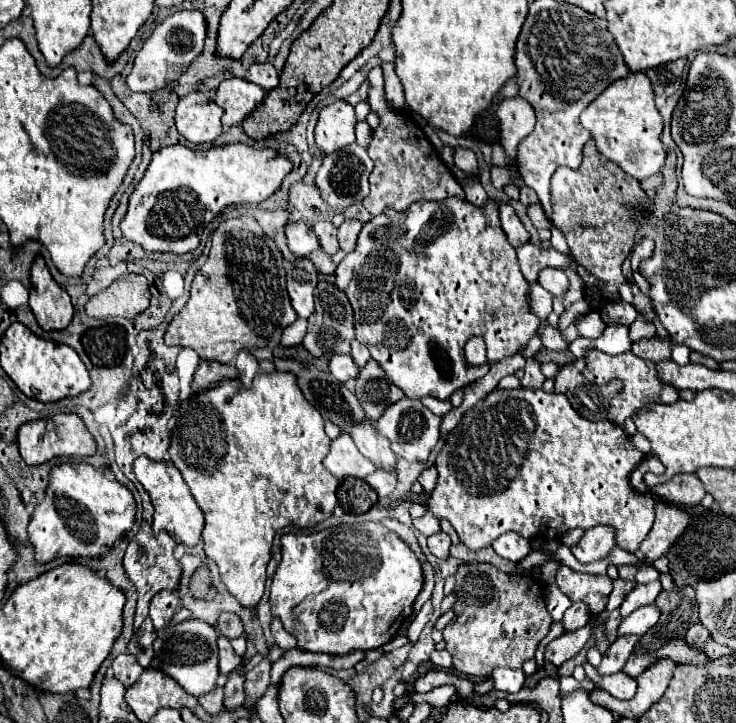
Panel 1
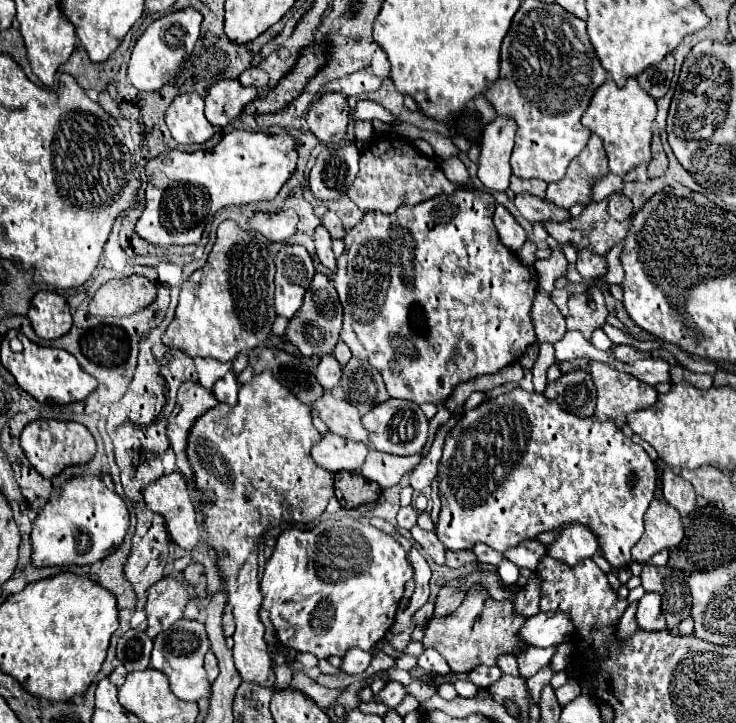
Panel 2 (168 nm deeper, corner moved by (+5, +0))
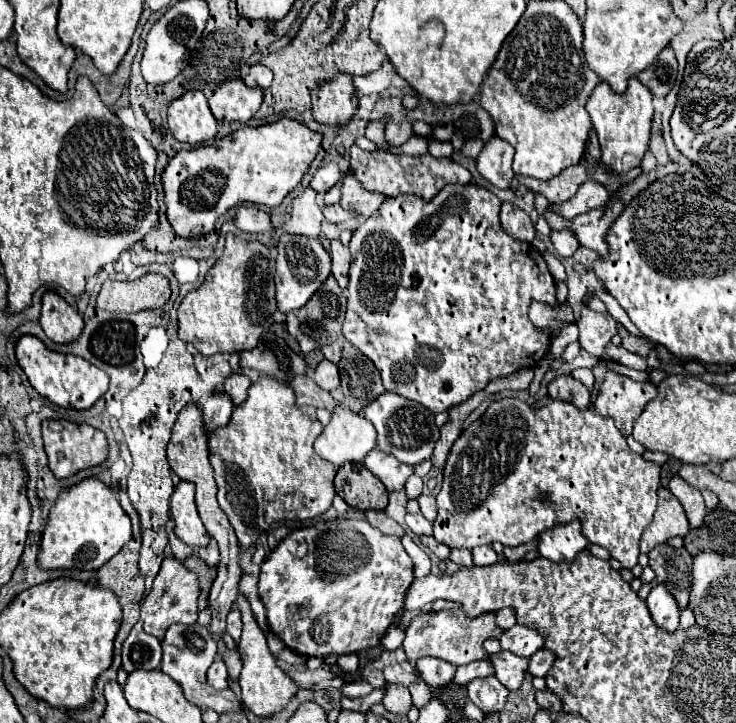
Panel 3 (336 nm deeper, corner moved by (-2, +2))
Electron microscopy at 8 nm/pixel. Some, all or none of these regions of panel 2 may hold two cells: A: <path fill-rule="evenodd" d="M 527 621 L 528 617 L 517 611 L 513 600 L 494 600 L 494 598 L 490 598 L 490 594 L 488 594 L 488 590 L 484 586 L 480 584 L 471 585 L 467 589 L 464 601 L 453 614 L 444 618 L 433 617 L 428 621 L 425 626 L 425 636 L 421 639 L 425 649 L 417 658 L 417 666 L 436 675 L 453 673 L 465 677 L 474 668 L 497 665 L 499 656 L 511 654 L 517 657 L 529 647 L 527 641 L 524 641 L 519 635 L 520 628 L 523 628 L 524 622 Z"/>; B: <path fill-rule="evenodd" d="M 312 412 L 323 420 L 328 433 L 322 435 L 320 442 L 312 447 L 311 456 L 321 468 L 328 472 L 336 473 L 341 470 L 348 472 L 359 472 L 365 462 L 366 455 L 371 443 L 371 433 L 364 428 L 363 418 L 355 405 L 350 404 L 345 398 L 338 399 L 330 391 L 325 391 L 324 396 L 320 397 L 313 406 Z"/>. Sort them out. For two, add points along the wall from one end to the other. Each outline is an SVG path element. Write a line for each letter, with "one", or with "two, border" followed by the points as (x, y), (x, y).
A: two, border (425, 648), (433, 647), (445, 660), (451, 672)
B: two, border (329, 432), (333, 431), (348, 439), (357, 440), (368, 447)

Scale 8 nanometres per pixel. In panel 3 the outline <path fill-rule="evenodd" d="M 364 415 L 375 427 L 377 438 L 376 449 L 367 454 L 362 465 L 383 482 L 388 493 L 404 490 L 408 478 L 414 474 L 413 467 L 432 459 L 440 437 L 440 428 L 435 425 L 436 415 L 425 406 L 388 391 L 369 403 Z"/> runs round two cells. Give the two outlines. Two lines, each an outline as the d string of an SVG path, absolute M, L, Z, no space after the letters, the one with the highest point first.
M386 391L366 406L364 415L376 429L376 449L392 454L399 462L411 467L432 459L440 428L435 425L436 415L425 406Z
M378 449L371 450L363 459L362 465L383 482L388 493L404 490L408 478L414 474L411 465L399 462L392 454L383 453Z

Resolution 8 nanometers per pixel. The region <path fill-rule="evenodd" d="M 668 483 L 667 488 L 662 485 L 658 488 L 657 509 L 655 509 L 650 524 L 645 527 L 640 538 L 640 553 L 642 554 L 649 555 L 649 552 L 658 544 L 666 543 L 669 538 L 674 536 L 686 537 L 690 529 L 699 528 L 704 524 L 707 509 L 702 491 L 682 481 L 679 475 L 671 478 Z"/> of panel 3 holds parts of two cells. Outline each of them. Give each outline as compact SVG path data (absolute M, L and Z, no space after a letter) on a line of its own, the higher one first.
M679 475L671 478L668 483L669 490L678 498L678 502L685 509L690 529L699 528L699 526L704 524L707 513L702 491L682 481Z
M660 485L657 509L640 538L640 553L649 555L658 544L666 543L674 536L686 537L689 531L685 509L668 487Z

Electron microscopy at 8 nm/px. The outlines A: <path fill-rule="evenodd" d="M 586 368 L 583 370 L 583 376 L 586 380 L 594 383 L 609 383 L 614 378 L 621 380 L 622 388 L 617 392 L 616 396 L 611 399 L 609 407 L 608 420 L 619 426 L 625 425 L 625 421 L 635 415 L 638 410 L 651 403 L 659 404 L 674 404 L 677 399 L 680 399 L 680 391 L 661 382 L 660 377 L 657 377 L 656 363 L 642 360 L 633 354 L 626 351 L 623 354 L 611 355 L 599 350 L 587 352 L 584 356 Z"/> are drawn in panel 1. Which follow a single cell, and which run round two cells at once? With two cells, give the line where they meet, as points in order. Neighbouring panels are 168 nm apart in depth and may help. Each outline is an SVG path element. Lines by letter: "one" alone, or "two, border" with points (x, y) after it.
A: one

